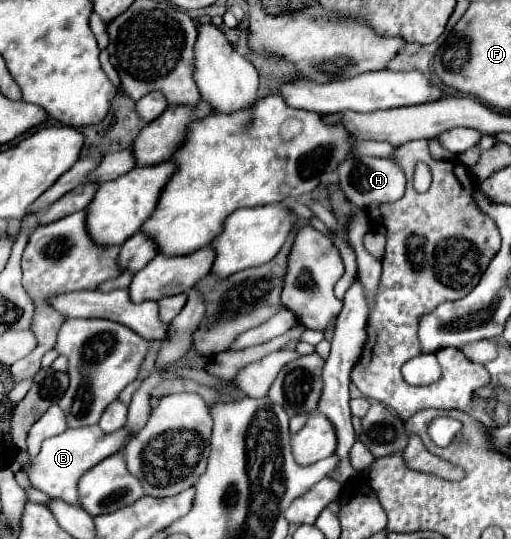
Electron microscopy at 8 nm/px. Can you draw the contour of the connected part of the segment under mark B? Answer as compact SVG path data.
M83 426L75 430L65 430L59 436L51 436L43 442L41 452L37 456L29 456L25 450L17 454L17 462L27 472L29 482L33 488L45 492L51 498L61 498L69 504L77 504L77 480L83 472L87 472L91 466L101 462L103 458L115 454L123 442L127 442L131 434L121 428L113 434L103 434L99 426Z

